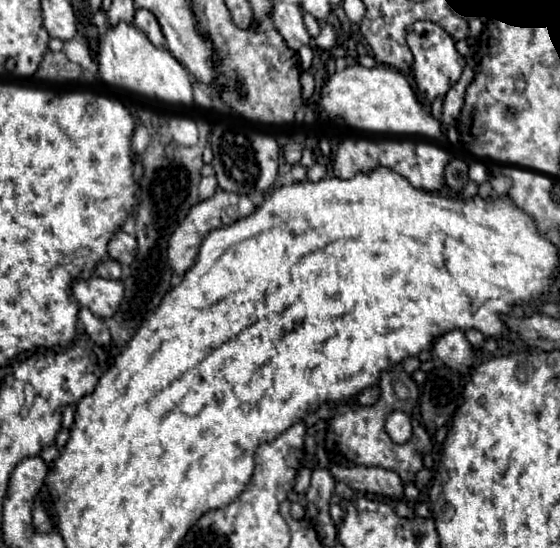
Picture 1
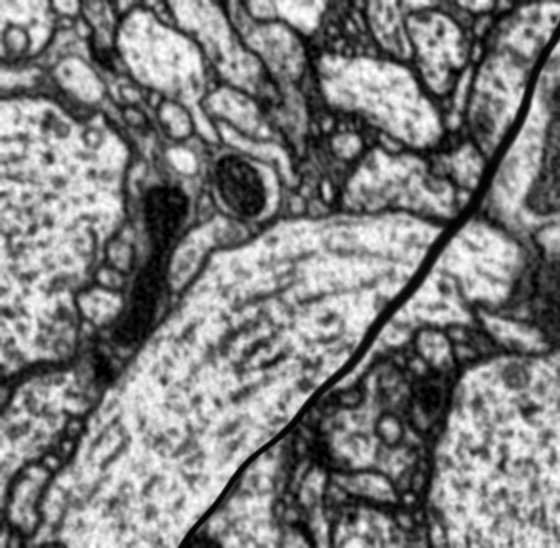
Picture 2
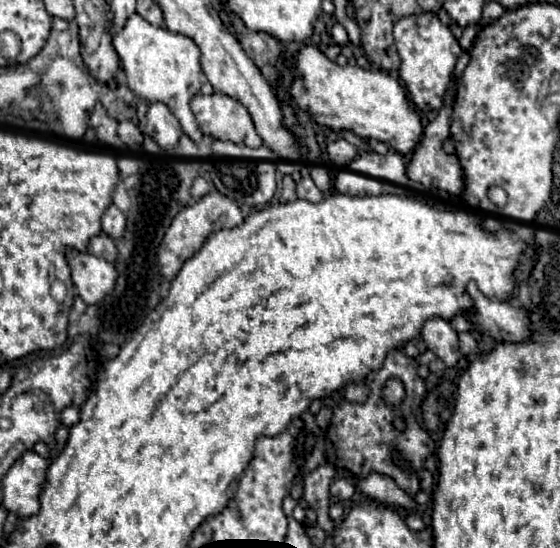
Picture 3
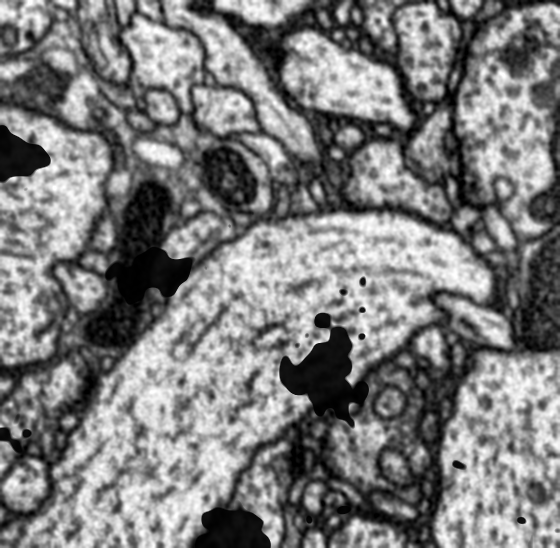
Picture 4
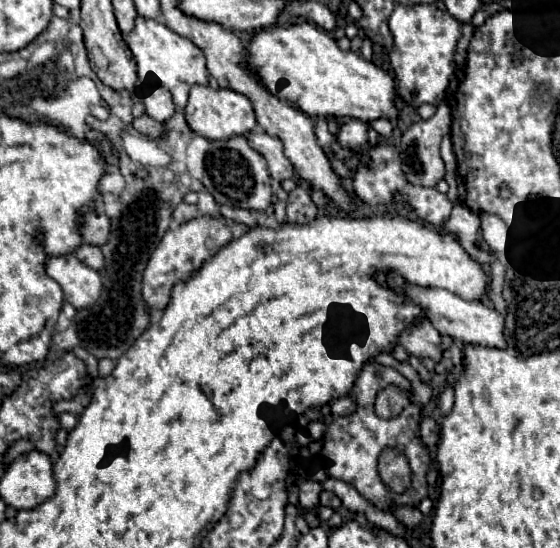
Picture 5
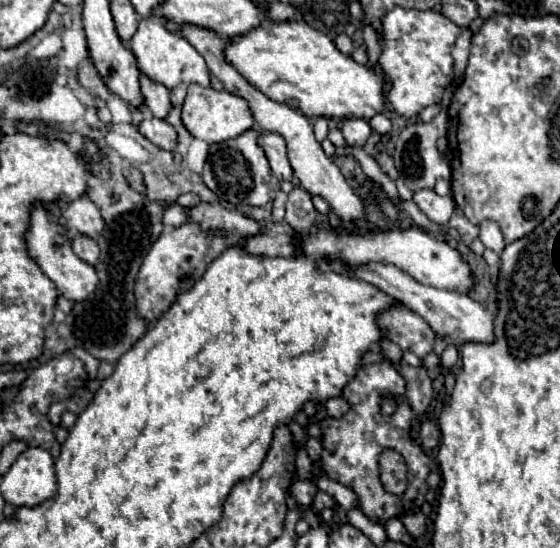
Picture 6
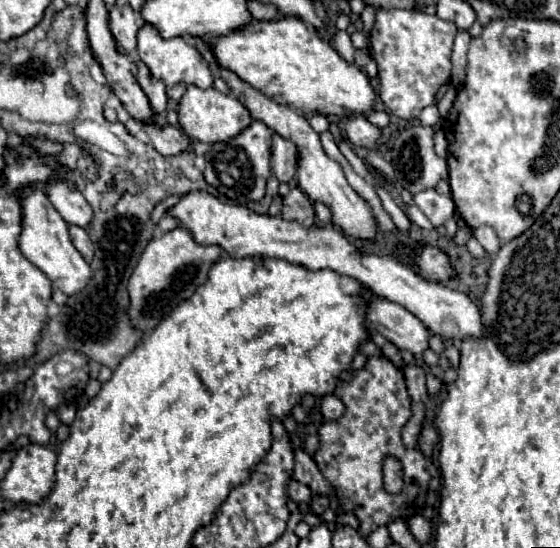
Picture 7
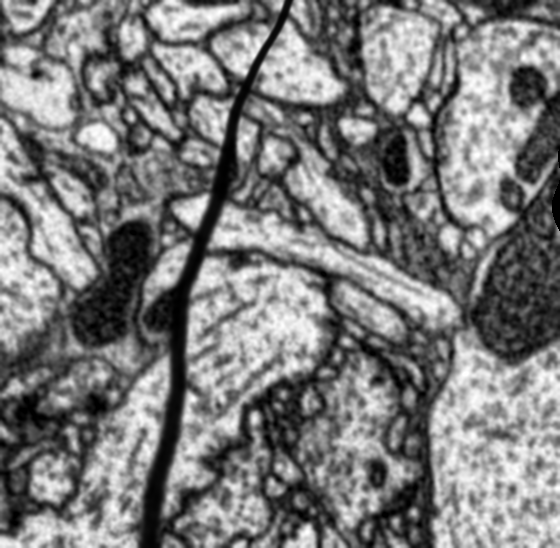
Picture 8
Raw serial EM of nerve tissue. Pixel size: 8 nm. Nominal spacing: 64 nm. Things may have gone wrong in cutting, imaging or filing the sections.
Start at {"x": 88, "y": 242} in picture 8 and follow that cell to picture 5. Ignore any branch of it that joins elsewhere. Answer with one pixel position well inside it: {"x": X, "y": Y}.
{"x": 89, "y": 254}

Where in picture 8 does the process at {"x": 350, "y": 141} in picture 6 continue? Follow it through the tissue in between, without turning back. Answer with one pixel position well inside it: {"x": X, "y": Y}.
{"x": 358, "y": 132}

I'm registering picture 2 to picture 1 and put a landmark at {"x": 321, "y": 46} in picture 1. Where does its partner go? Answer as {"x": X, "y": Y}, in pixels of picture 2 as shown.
{"x": 328, "y": 36}

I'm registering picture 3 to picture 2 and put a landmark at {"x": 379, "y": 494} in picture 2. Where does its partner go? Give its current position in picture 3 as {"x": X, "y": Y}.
{"x": 387, "y": 490}

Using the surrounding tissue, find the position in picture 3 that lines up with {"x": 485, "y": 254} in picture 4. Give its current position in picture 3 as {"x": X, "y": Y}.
{"x": 488, "y": 240}

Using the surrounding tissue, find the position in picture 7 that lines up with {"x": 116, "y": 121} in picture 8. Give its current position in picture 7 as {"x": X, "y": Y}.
{"x": 103, "y": 118}

